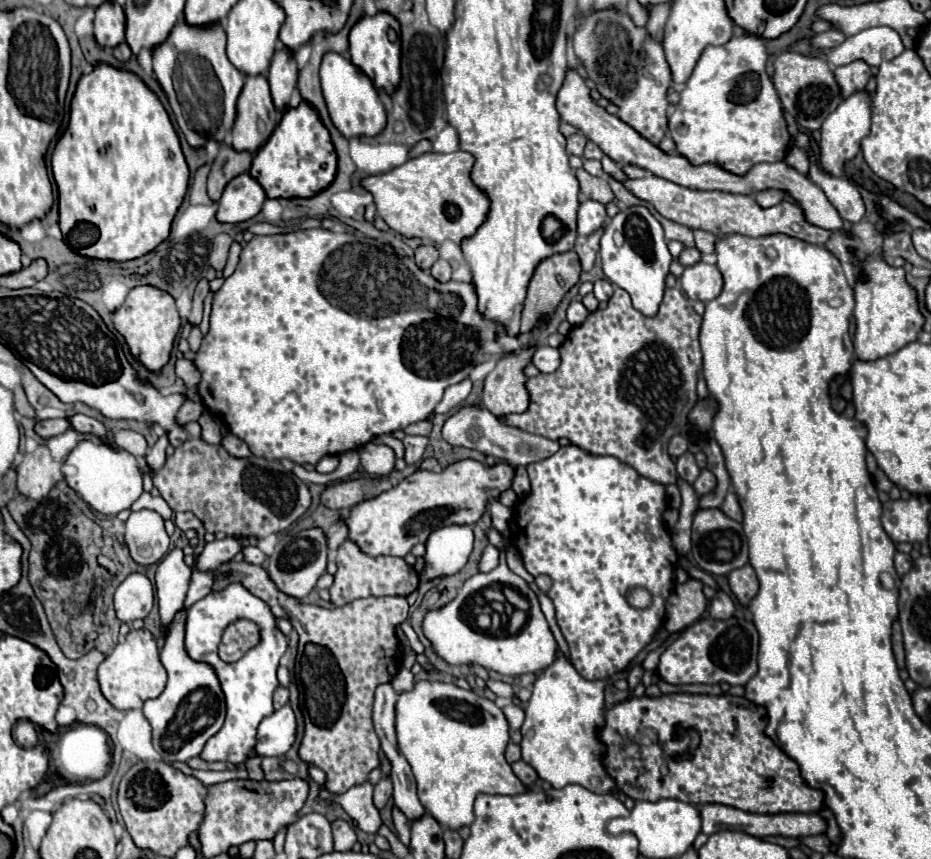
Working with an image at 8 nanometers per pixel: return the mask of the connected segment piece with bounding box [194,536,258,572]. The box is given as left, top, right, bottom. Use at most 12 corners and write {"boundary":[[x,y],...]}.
{"boundary":[[234,536],[214,540],[198,554],[196,570],[212,572],[230,562],[244,544]]}

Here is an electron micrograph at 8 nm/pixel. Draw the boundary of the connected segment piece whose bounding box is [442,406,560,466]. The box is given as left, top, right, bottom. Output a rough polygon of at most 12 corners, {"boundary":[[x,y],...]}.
{"boundary":[[480,406],[450,416],[442,436],[512,466],[556,454],[560,444],[500,424]]}

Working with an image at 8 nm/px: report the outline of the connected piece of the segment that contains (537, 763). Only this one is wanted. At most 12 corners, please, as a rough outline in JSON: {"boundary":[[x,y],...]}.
{"boundary":[[564,652],[542,670],[522,760],[554,788],[610,792],[604,688]]}

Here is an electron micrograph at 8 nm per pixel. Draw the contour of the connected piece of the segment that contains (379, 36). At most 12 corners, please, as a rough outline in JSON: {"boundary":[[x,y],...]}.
{"boundary":[[378,12],[350,32],[350,60],[378,90],[400,84],[400,26]]}

